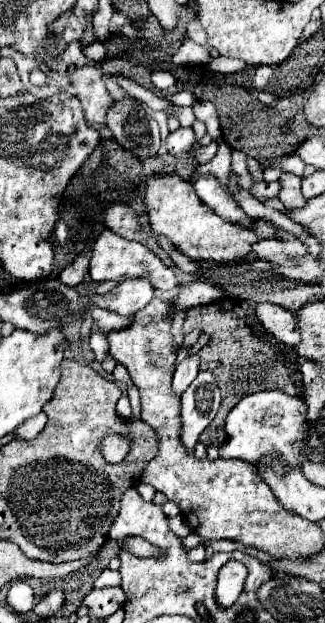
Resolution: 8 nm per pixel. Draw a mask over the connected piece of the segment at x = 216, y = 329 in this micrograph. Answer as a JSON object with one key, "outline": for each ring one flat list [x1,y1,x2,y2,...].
{"outline":[[230,299,230,313,218,313,218,309,204,309,192,307,186,315,184,321,184,333,192,331,194,327,200,327,204,333,212,337,210,345,198,351,200,357,200,369,202,371,212,371,218,379,218,387,222,391,222,407,216,415,216,419,208,425,208,429,202,431,200,441,204,445,222,445,224,441,224,419,232,411,232,407,246,395,254,391,264,391,264,389,278,389,288,395,298,395,298,389,294,381,290,379,292,375,292,361,298,361,298,355,292,347,286,347,278,343,270,333,264,331,264,327,258,323,254,309,248,303,242,301,232,301]]}

